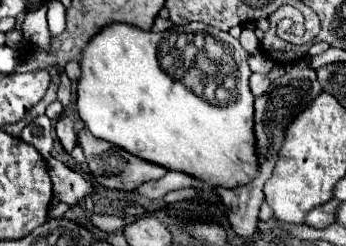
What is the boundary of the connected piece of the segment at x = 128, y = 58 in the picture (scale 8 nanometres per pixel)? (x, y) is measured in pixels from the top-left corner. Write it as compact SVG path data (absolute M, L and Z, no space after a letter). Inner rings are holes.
M110 23L110 27L102 27L82 51L76 91L78 115L94 137L114 143L128 153L166 169L194 175L210 187L250 183L258 175L258 163L254 155L254 95L248 83L252 75L248 57L250 55L242 49L236 37L204 23L174 25L164 33L142 31L128 23ZM204 51L214 51L214 55L234 55L234 71L226 77L226 87L214 81L214 91L204 91L208 89L206 73L202 71L202 65L206 63Z

